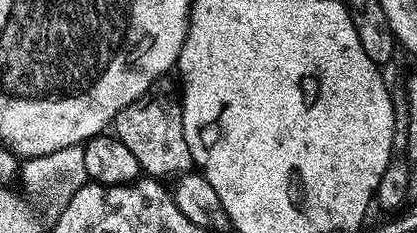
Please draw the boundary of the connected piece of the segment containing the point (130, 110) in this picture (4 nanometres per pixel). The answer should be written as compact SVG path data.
M164 76L153 83L146 94L121 108L113 123L114 137L133 152L140 171L151 180L175 180L193 170L189 144L185 144L183 135L183 104L176 83L171 80Z

